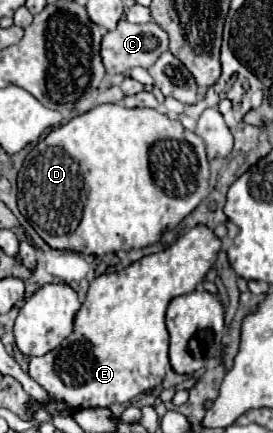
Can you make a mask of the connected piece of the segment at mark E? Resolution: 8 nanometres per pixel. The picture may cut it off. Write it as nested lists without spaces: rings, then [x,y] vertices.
[[[194,226],[182,234],[170,248],[144,256],[142,260],[130,264],[128,268],[102,274],[92,280],[88,296],[76,314],[74,332],[46,356],[34,356],[30,360],[28,374],[44,386],[54,398],[66,400],[72,408],[106,408],[112,404],[122,404],[138,394],[152,392],[162,384],[168,360],[168,330],[164,324],[166,308],[172,298],[194,292],[196,286],[206,278],[206,272],[214,266],[216,256],[222,248],[222,238],[214,234],[208,226]]]

